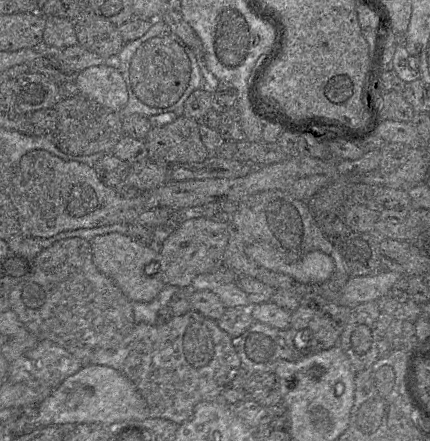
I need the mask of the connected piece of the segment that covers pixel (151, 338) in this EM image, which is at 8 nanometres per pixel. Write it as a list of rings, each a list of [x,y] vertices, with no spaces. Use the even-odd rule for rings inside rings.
[[[189,310],[163,325],[136,323],[117,346],[90,356],[88,364],[111,367],[125,375],[147,403],[151,416],[180,425],[188,420],[196,404],[219,400],[232,375],[242,368],[235,340],[219,328],[217,321]]]

